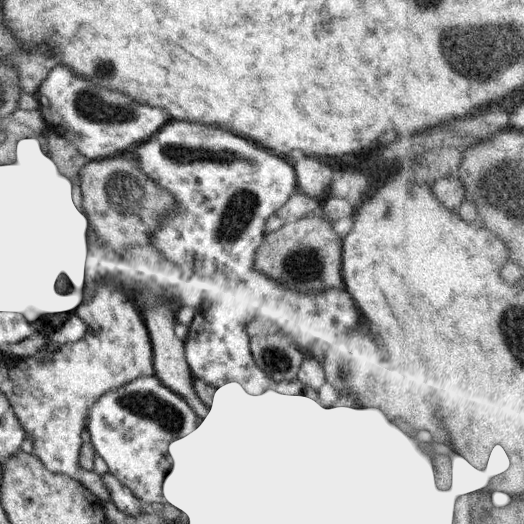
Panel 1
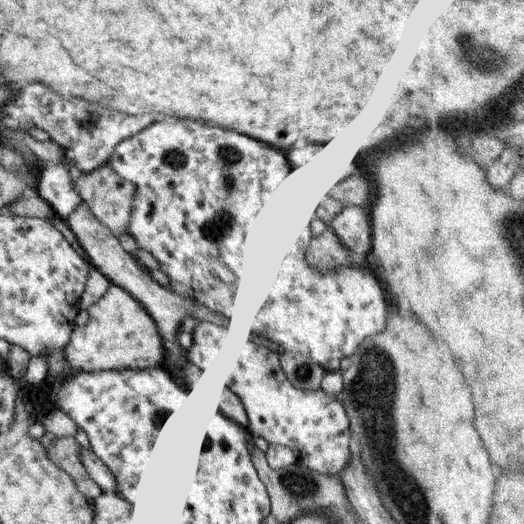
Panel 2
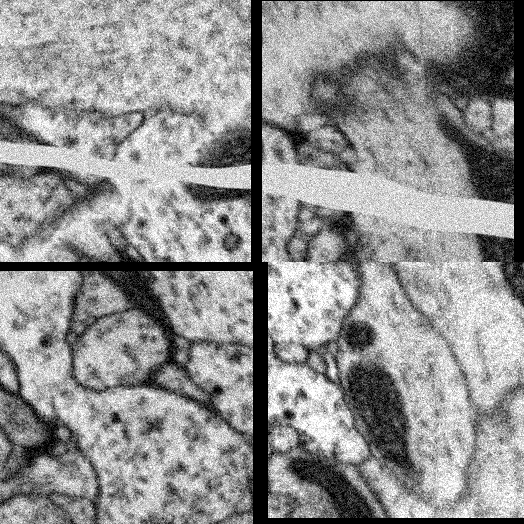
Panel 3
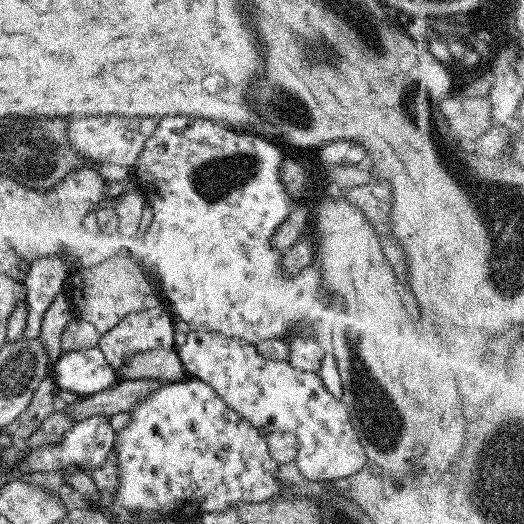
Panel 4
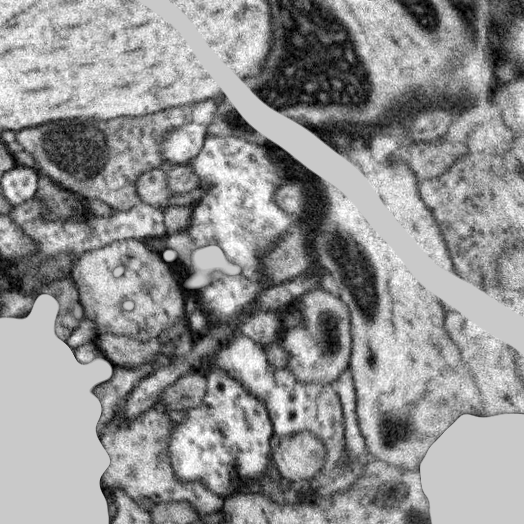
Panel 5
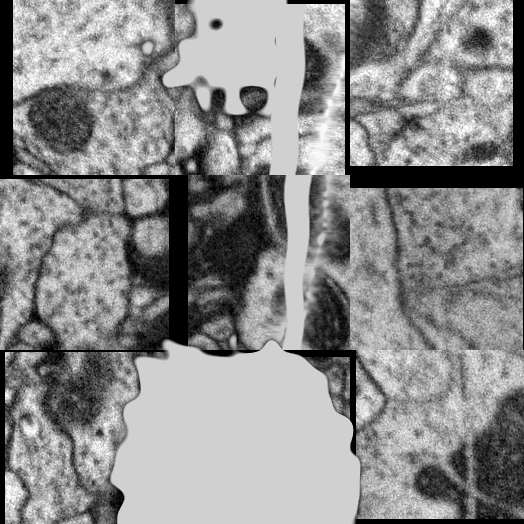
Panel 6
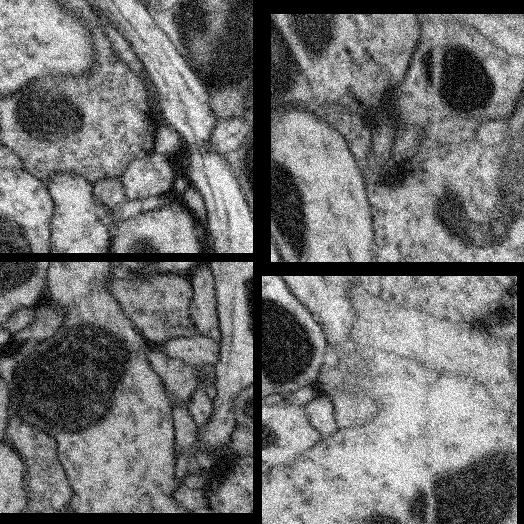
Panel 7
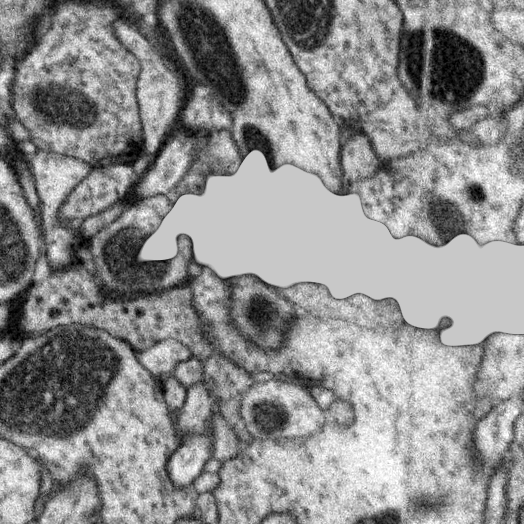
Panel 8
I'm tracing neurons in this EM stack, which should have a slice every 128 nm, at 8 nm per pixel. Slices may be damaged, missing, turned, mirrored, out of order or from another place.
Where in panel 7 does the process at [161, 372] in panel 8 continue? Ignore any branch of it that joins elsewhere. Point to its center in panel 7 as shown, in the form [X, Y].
[196, 351]

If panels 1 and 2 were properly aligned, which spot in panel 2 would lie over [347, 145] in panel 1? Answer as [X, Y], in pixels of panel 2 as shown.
[371, 151]

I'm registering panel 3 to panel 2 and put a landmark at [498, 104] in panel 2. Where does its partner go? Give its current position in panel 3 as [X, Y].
[487, 90]

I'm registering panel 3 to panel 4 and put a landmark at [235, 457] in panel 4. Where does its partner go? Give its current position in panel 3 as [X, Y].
[229, 460]

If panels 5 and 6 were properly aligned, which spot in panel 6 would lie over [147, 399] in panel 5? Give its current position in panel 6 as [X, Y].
[111, 386]

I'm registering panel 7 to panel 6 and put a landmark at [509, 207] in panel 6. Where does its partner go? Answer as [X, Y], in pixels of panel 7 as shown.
[492, 234]

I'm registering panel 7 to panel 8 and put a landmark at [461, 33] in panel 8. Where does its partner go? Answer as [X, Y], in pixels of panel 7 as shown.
[470, 45]

